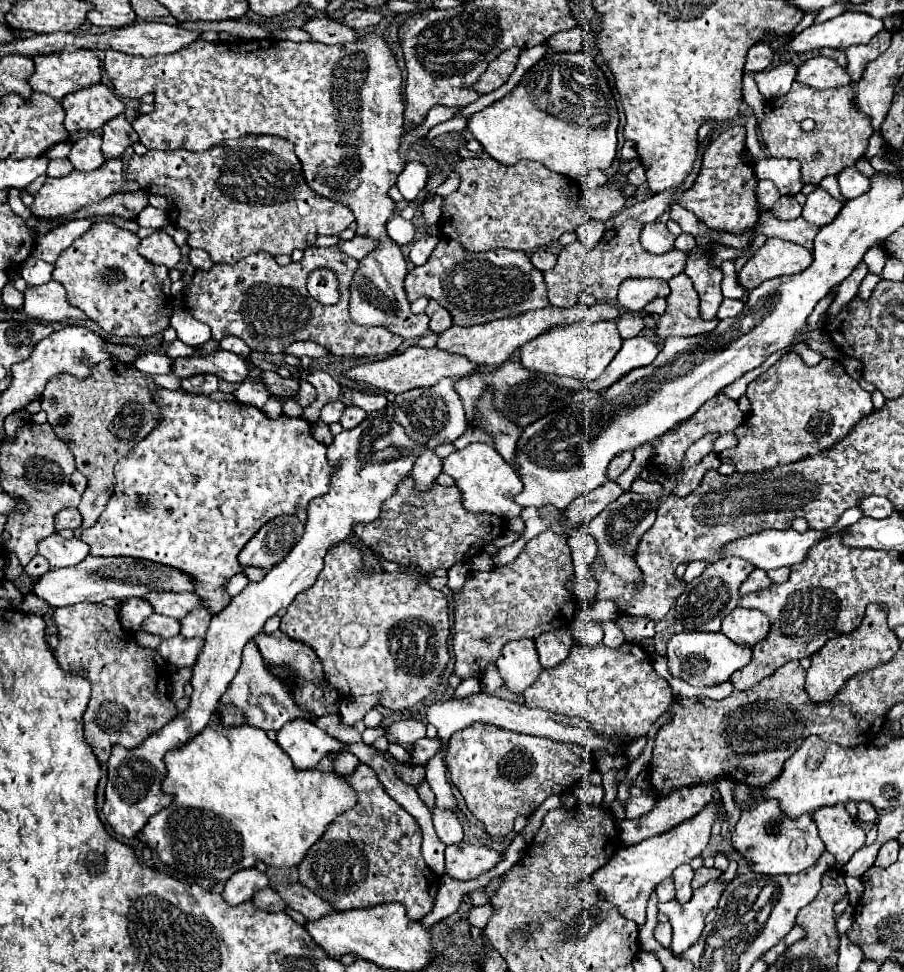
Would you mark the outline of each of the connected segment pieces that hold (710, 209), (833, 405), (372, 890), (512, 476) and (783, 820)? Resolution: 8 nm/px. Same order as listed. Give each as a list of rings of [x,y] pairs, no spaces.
[[[733,126],[733,128],[723,130],[719,138],[715,138],[705,150],[703,168],[697,176],[697,182],[693,184],[691,190],[683,192],[679,198],[679,204],[685,210],[693,212],[709,228],[743,234],[755,228],[759,220],[759,210],[757,210],[757,200],[755,200],[757,178],[753,174],[753,166],[745,162],[743,148],[745,148],[743,126]]]
[[[797,352],[785,354],[755,382],[751,382],[747,386],[747,398],[751,400],[751,414],[745,420],[751,420],[751,426],[747,422],[741,424],[735,430],[739,444],[719,454],[719,458],[723,462],[733,464],[737,472],[763,472],[781,464],[803,460],[821,450],[827,450],[833,444],[841,442],[847,436],[847,432],[873,410],[871,394],[865,392],[859,386],[859,382],[853,382],[853,378],[845,374],[843,366],[837,360],[823,360],[817,366],[807,366]]]
[[[359,764],[353,776],[347,778],[357,792],[357,808],[341,814],[323,834],[323,838],[309,850],[305,860],[299,864],[299,882],[313,890],[319,898],[331,902],[331,906],[339,912],[351,908],[371,908],[385,902],[401,902],[407,908],[407,916],[413,920],[421,920],[435,902],[439,878],[425,866],[421,856],[421,828],[417,820],[397,806],[397,802],[385,792],[379,778],[369,770],[369,766]]]
[[[475,442],[463,450],[455,450],[443,460],[443,472],[455,480],[455,486],[461,492],[461,504],[467,512],[495,514],[505,520],[521,516],[523,508],[513,502],[513,496],[517,496],[523,490],[521,480],[517,478],[513,466],[509,466],[493,446]]]
[[[767,798],[765,802],[751,802],[751,806],[741,812],[741,818],[739,818],[739,822],[735,824],[735,828],[731,832],[731,848],[743,854],[743,858],[751,864],[753,872],[777,876],[777,874],[797,874],[797,872],[809,868],[811,862],[821,856],[821,850],[825,850],[825,844],[821,842],[821,838],[817,834],[817,826],[815,826],[815,822],[813,822],[813,818],[809,814],[789,818],[779,808],[777,800]]]

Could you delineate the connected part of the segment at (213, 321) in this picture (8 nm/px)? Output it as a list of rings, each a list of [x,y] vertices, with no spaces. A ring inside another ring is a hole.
[[[311,246],[305,250],[305,256],[301,262],[291,262],[287,266],[279,266],[273,256],[269,254],[251,254],[249,258],[243,258],[241,262],[233,266],[217,266],[209,272],[197,270],[185,288],[185,308],[189,312],[197,312],[197,320],[209,324],[211,338],[221,340],[225,336],[237,336],[241,338],[251,350],[255,352],[269,352],[269,354],[283,354],[285,348],[299,340],[311,340],[321,346],[325,346],[331,354],[337,356],[385,356],[393,354],[401,346],[401,336],[395,336],[393,332],[385,328],[365,328],[357,326],[349,316],[349,286],[353,282],[353,274],[359,268],[359,262],[355,258],[349,258],[345,252],[341,252],[337,246],[317,248]],[[315,268],[333,268],[337,272],[337,278],[341,282],[341,302],[337,306],[325,306],[319,304],[315,298],[307,292],[307,274]]]

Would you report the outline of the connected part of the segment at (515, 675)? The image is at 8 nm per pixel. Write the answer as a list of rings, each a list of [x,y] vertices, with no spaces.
[[[521,638],[507,642],[497,658],[497,668],[513,692],[525,692],[541,674],[541,664],[533,640]]]

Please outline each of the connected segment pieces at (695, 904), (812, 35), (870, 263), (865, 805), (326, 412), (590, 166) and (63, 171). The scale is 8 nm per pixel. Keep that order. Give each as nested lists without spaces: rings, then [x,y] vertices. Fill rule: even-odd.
[[[713,880],[703,888],[695,890],[689,904],[677,904],[675,900],[657,904],[659,912],[667,914],[669,920],[673,922],[673,944],[671,944],[673,956],[681,956],[687,948],[691,948],[699,940],[701,930],[705,926],[705,916],[717,906],[723,890],[725,884]]]
[[[845,12],[821,24],[813,24],[797,34],[787,46],[793,52],[811,52],[819,48],[849,48],[867,44],[877,32],[883,30],[883,20],[863,12]]]
[[[881,246],[869,248],[865,252],[865,258],[863,258],[863,262],[867,264],[867,268],[869,268],[871,274],[881,274],[881,270],[885,266],[885,260],[887,260],[887,254],[885,254],[885,250]]]
[[[859,802],[857,820],[859,822],[875,822],[877,820],[877,810],[869,802]]]
[[[341,400],[329,402],[329,404],[325,404],[325,406],[323,406],[323,410],[321,410],[321,420],[323,420],[325,424],[339,422],[339,418],[341,418],[343,410],[345,410],[345,406],[343,406],[343,402],[341,402]]]
[[[569,52],[547,54],[527,70],[521,84],[509,96],[473,114],[473,124],[469,118],[467,130],[491,158],[505,166],[527,158],[541,162],[551,172],[575,178],[581,172],[607,170],[611,166],[617,150],[617,126],[617,106],[603,72],[589,54]],[[541,96],[547,100],[545,108]],[[561,98],[569,98],[565,110],[553,104]],[[555,110],[559,110],[559,116],[549,114]]]
[[[59,158],[59,160],[51,160],[51,162],[49,162],[45,176],[49,176],[49,178],[55,178],[55,176],[57,176],[57,178],[63,178],[63,176],[67,176],[71,170],[73,170],[73,166],[69,166],[67,158]]]

